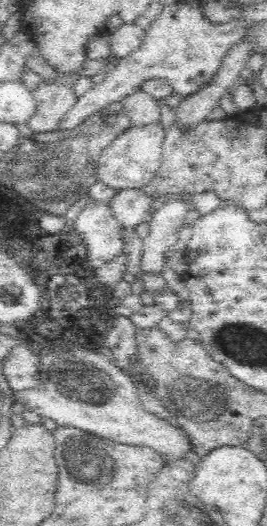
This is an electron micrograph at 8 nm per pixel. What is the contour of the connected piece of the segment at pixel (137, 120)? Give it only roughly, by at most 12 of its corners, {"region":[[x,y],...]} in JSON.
{"region":[[137,91],[119,102],[131,125],[160,120],[158,100]]}

